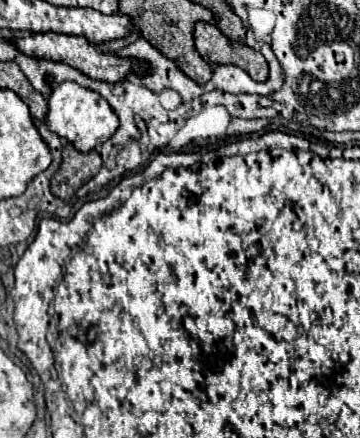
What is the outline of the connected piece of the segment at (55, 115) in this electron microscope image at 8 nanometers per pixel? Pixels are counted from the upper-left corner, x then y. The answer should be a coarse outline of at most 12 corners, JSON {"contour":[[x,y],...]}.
{"contour":[[64,81],[48,97],[46,125],[88,153],[118,117],[96,91]]}

